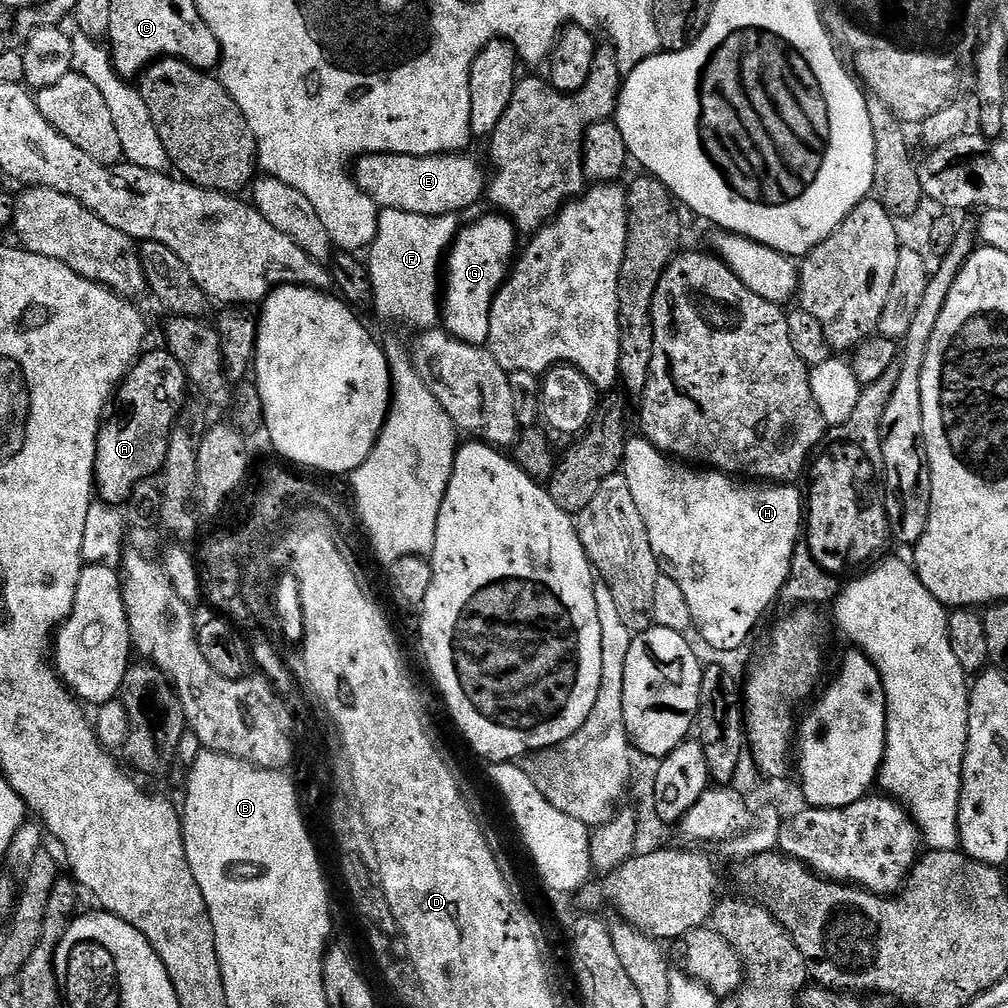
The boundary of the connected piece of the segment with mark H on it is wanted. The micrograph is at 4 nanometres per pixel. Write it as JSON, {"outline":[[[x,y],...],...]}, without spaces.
{"outline":[[[645,438],[637,439],[629,439],[624,448],[622,474],[630,482],[638,514],[646,522],[646,534],[656,559],[682,588],[695,631],[700,631],[701,638],[720,652],[736,652],[747,642],[764,611],[778,600],[792,575],[792,555],[806,516],[801,489],[799,492],[798,487],[787,483],[769,486],[764,482],[745,482],[727,472],[701,470],[665,455]]]}

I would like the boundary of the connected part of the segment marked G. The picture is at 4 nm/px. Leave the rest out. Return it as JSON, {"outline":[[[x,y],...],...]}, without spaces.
{"outline":[[[490,212],[470,225],[467,223],[459,231],[448,254],[442,290],[445,331],[467,344],[483,347],[487,343],[493,300],[511,273],[518,238],[518,229],[511,217],[498,212]]]}

